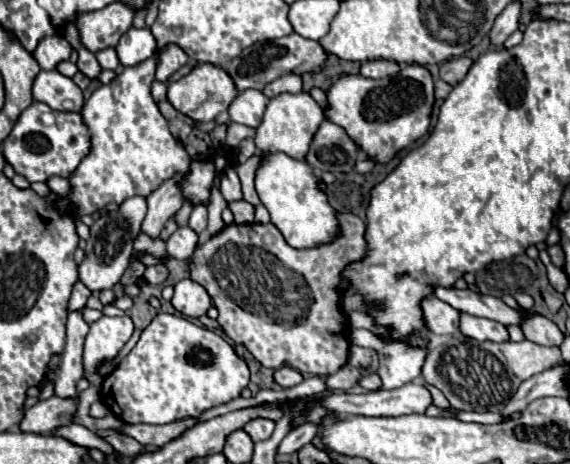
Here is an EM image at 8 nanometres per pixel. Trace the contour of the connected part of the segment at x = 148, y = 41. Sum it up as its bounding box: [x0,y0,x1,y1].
[116,27,156,67]

